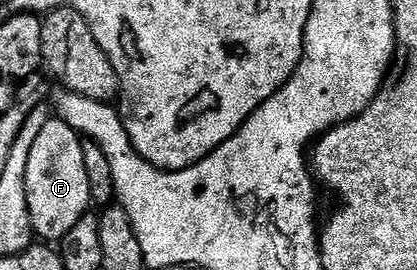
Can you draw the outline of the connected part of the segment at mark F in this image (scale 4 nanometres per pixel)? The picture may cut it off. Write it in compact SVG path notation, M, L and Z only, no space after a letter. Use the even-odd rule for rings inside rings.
M52 117L40 129L32 144L32 153L28 153L26 170L26 212L30 215L30 226L39 240L60 241L87 214L90 207L90 171L86 168L86 151L82 148L83 140L78 132L73 131L63 119Z

